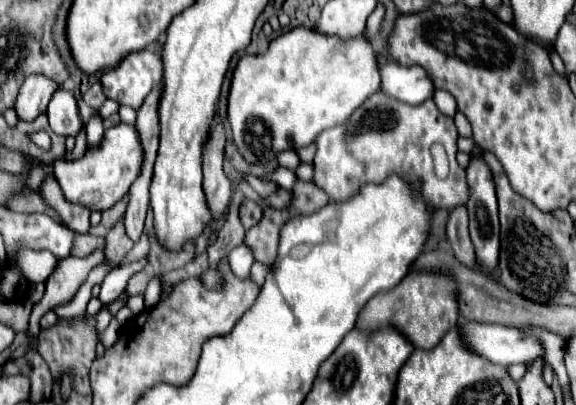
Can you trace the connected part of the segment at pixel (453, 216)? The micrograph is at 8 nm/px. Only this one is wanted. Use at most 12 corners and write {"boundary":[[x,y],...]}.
{"boundary":[[457,206],[447,220],[447,240],[455,256],[473,268],[467,208]]}

